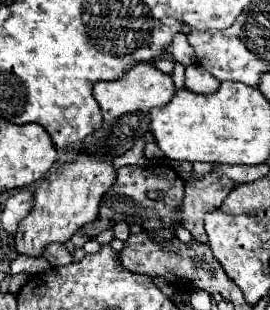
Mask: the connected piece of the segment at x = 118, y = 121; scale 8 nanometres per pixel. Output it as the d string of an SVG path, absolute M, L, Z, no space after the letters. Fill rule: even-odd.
M150 62L136 64L136 68L128 70L128 76L124 80L116 82L96 82L92 96L100 104L102 110L102 128L98 128L92 136L86 136L86 140L80 142L78 150L96 158L116 158L128 152L138 138L144 134L134 134L134 128L128 124L128 114L148 114L150 108L162 108L166 106L174 96L174 84L172 76L164 76L162 72L156 72ZM126 118L126 120L124 120ZM130 130L130 134L128 134Z

